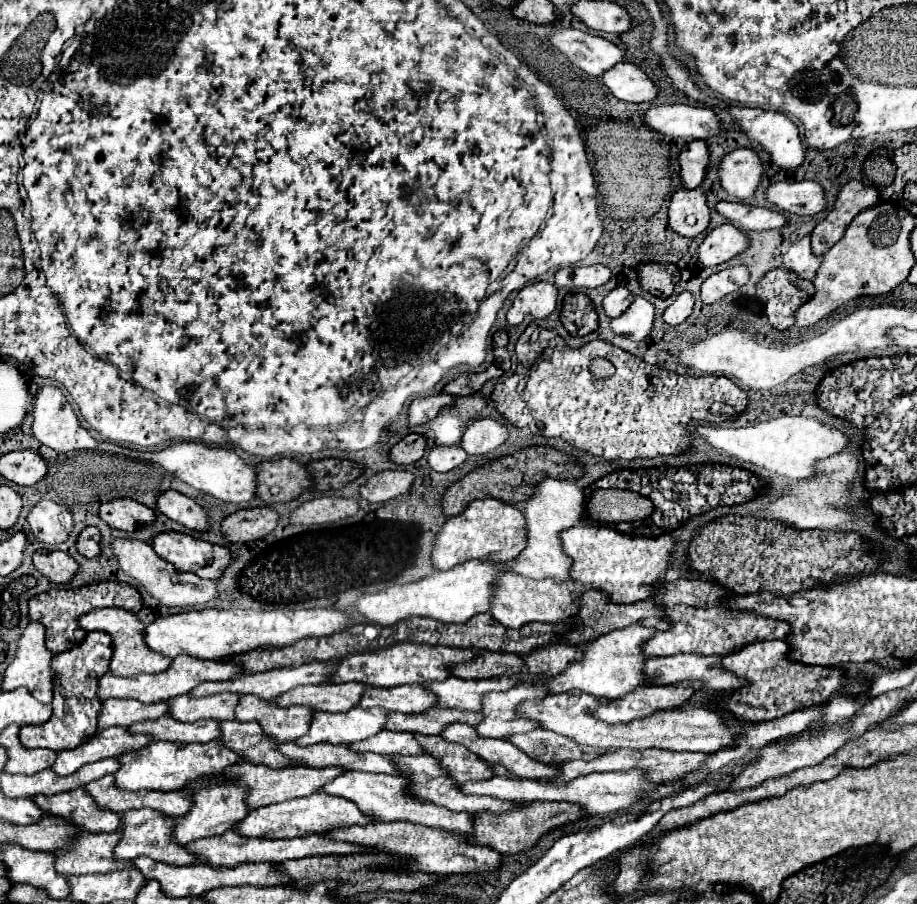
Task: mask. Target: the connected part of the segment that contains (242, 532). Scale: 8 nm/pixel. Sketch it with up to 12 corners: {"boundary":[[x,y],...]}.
{"boundary":[[272,507],[240,509],[222,521],[230,543],[270,535],[280,515]]}

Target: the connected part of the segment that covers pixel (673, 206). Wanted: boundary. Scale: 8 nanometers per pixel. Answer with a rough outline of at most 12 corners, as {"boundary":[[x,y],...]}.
{"boundary":[[680,189],[668,207],[670,227],[696,237],[710,225],[702,189]]}

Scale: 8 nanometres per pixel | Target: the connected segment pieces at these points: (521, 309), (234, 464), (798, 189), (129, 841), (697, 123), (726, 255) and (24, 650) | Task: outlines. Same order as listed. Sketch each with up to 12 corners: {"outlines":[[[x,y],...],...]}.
{"outlines":[[[540,281],[526,285],[508,309],[508,325],[524,315],[546,319],[558,289]],[[176,443],[152,461],[228,503],[256,495],[256,471],[234,451]],[[782,181],[768,201],[784,213],[816,215],[826,209],[816,181]],[[154,809],[126,811],[116,859],[198,863],[172,839],[180,819]],[[660,105],[646,125],[686,143],[712,139],[720,119],[708,107]],[[732,223],[708,233],[698,253],[706,267],[722,265],[750,247]],[[32,621],[2,691],[28,687],[52,701],[52,651],[44,627]]]}

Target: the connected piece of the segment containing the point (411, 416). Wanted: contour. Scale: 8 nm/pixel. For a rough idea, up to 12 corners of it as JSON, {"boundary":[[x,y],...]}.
{"boundary":[[446,393],[414,399],[408,423],[420,425],[454,401]]}

